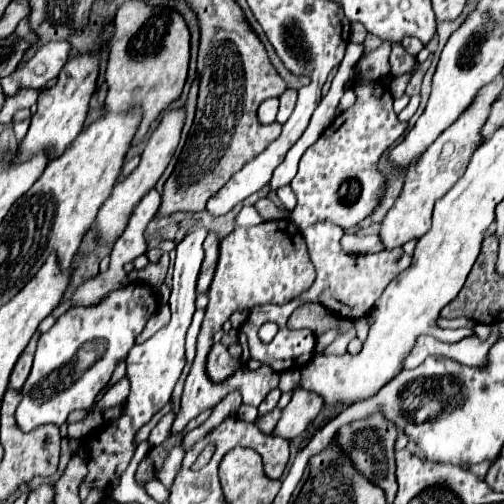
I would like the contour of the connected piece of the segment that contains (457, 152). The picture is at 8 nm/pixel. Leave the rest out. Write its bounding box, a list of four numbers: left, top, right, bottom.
[380,77,502,249]

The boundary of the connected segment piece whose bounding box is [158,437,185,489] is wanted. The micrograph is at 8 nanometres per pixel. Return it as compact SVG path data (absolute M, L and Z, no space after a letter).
M184 437L182 438L182 441L180 441L180 443L178 443L178 445L176 445L176 447L174 447L170 452L170 455L166 458L166 461L158 475L159 481L168 489L172 485L185 455L182 447L183 439Z

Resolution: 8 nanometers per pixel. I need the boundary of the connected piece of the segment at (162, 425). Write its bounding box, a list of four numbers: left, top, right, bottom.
[148,411,174,447]

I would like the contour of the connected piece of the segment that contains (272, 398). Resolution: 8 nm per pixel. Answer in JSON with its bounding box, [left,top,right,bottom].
[258,387,282,415]

